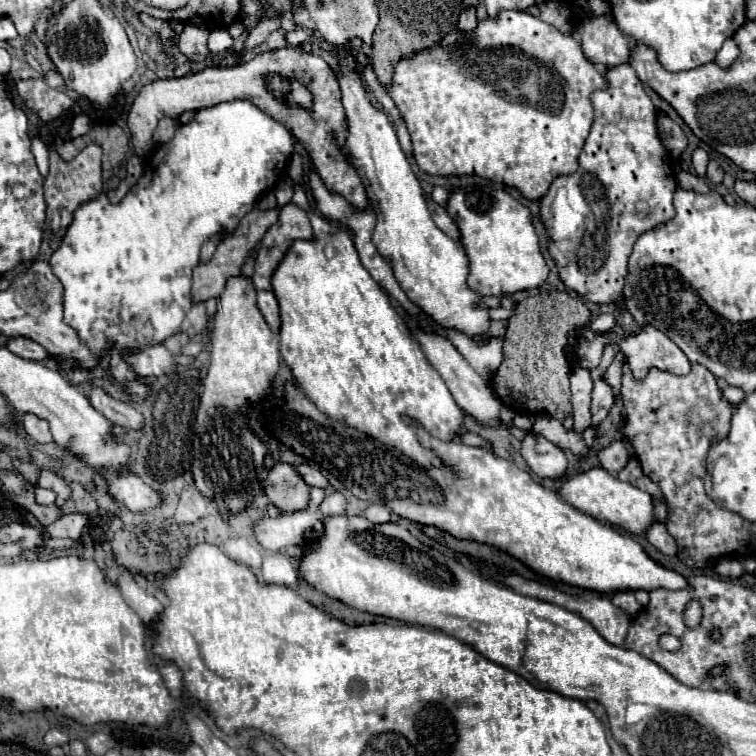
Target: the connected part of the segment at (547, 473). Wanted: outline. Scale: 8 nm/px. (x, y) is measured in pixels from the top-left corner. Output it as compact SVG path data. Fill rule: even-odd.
M534 433L526 435L522 441L520 453L522 453L524 461L528 463L528 467L538 477L558 479L568 469L568 459L566 459L564 451L540 435L534 435Z

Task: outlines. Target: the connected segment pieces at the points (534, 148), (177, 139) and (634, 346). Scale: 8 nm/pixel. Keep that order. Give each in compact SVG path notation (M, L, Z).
M500 11L498 19L484 19L470 33L462 35L460 31L452 31L440 41L438 47L426 49L412 57L402 59L396 65L394 81L386 91L398 105L398 109L408 125L408 133L412 135L414 157L422 171L426 171L430 175L478 175L484 179L492 179L492 181L516 187L526 199L540 199L540 197L544 197L550 183L558 175L568 175L578 169L578 155L582 151L582 145L584 145L584 141L590 133L592 121L594 121L594 109L590 103L590 95L592 95L592 91L602 89L602 87L606 87L606 75L594 63L590 63L590 59L586 59L586 55L582 53L580 41L576 41L572 35L564 35L554 25L544 23L542 19L538 19L530 13L524 13L524 11Z
M228 101L228 103L220 103L220 105L214 105L214 107L206 107L202 111L196 113L196 117L186 123L186 125L180 125L172 137L172 141L166 145L160 145L152 159L148 157L146 163L144 163L144 173L142 177L138 179L138 183L134 187L130 187L130 191L124 195L124 199L120 203L112 203L108 199L106 193L98 195L98 199L90 199L90 203L82 203L82 207L78 207L78 211L74 211L74 219L62 239L62 245L52 253L50 257L50 269L52 273L60 279L62 287L64 287L64 321L76 329L78 337L82 343L86 343L86 347L90 347L90 351L100 359L102 357L102 351L108 353L110 357L110 365L108 365L108 375L120 383L122 391L132 399L132 401L144 401L150 397L150 391L152 391L152 385L146 385L146 381L132 369L132 365L128 365L122 357L124 351L138 351L138 349L144 349L148 345L156 345L156 343L164 343L170 335L178 333L180 331L180 325L186 317L186 313L190 311L192 307L192 269L198 265L198 259L200 259L200 249L202 245L216 233L224 233L230 235L240 219L254 207L254 203L258 201L258 197L262 195L262 191L270 189L276 185L276 181L282 177L282 173L286 171L286 165L288 165L288 157L292 155L292 149L294 149L294 137L292 133L278 121L274 121L270 115L266 115L264 111L260 111L256 105L248 103L248 101Z
M646 325L632 335L624 335L618 345L630 363L634 379L644 379L652 367L672 375L690 373L690 361L682 349L652 325Z

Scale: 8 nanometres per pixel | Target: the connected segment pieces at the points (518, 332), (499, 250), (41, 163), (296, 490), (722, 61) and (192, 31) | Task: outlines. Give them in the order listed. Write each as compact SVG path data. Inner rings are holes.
M536 291L534 297L520 301L516 307L516 315L508 319L504 335L504 360L494 379L494 391L502 399L502 403L512 407L516 413L536 415L544 411L558 421L564 421L564 417L572 415L572 367L566 357L566 345L570 331L576 331L578 327L588 327L590 319L590 309L578 297L572 297L566 291ZM518 315L522 315L522 319Z
M472 183L472 185L466 185L462 191L450 193L450 199L448 199L446 209L460 227L462 247L470 259L468 287L478 291L480 295L496 295L496 297L510 295L522 289L536 289L548 279L550 269L540 251L538 235L532 225L532 211L524 207L520 201L516 201L508 191L494 189L494 187L496 185L492 183Z
M32 139L32 153L36 157L36 163L38 163L38 169L42 175L48 173L48 147L38 141L38 139Z
M276 463L266 481L264 481L266 497L282 511L302 511L310 503L310 487L298 475L298 471L288 463Z
M732 37L726 39L726 43L722 45L722 49L720 49L718 55L716 55L716 65L720 65L722 69L728 69L728 67L736 61L738 53L740 53L740 49L738 49L738 45L734 43L734 39L732 39Z
M186 25L184 31L178 35L178 49L190 59L190 61L204 61L208 51L208 29L200 29L196 25Z

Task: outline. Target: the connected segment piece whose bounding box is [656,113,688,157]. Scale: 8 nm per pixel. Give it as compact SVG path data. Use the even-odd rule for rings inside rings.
M658 113L656 123L658 123L658 135L660 135L664 147L666 147L674 157L680 157L680 153L682 153L684 147L688 145L686 135L684 135L684 131L680 129L680 125L674 123L674 121L672 121L668 115L664 115L664 113Z

